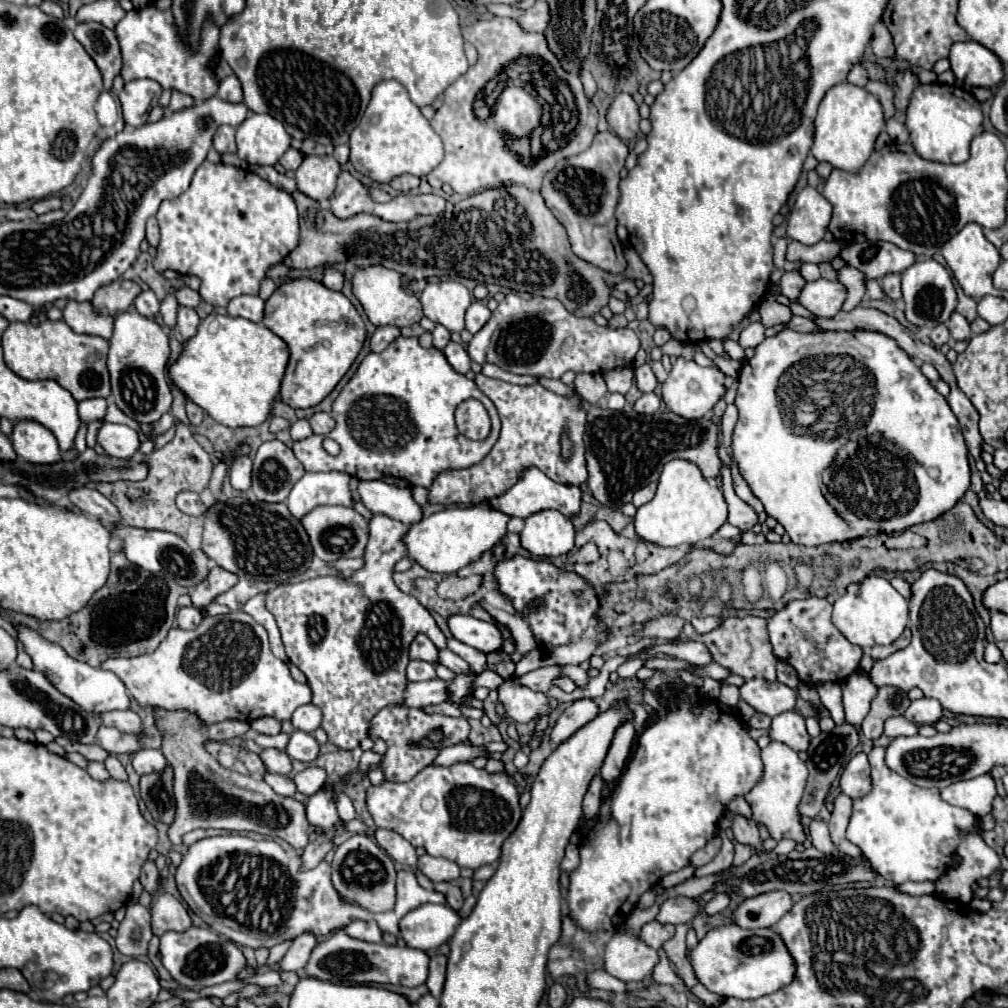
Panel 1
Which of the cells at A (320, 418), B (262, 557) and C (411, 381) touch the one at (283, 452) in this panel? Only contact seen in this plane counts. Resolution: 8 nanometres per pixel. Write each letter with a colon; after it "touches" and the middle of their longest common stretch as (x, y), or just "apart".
A: apart
B: touches (268, 501)
C: touches (298, 460)

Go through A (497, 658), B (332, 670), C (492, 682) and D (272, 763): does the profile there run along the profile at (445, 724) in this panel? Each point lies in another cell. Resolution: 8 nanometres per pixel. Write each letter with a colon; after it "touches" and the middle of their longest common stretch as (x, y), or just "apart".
A: apart
B: touches (376, 713)
C: apart
D: apart

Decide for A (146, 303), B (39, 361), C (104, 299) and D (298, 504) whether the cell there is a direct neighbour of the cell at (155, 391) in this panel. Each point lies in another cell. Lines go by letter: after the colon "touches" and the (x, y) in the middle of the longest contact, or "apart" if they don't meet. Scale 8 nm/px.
A: touches (141, 314)
B: touches (108, 371)
C: touches (123, 311)
D: apart

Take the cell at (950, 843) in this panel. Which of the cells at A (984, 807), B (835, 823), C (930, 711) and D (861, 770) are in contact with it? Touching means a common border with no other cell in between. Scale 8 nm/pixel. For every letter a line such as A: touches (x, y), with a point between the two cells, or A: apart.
A: touches (957, 805)
B: touches (847, 828)
C: apart
D: touches (870, 779)

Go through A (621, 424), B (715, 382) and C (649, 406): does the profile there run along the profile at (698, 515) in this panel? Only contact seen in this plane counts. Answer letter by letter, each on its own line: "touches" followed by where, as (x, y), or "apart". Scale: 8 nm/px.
A: touches (689, 461)
B: apart
C: apart

